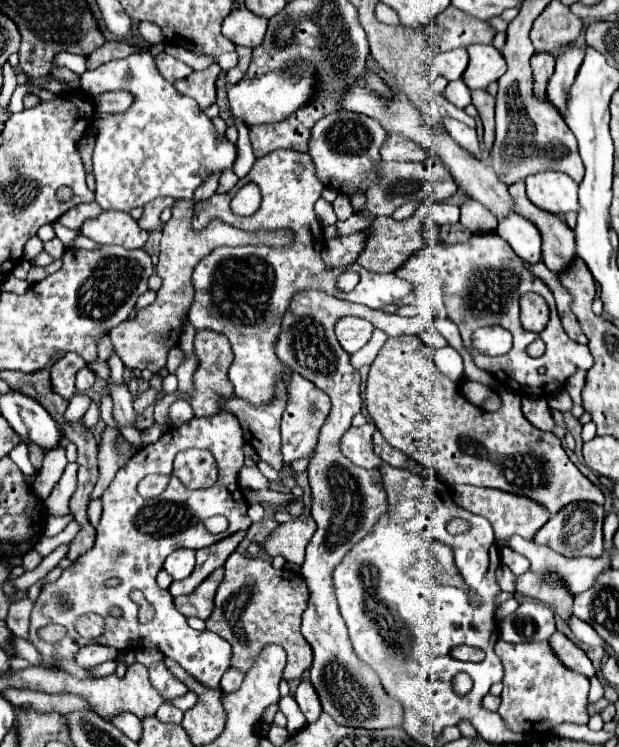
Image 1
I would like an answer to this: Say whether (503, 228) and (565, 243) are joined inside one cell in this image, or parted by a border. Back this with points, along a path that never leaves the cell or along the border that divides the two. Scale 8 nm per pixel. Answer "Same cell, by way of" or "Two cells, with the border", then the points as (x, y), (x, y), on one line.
Two cells, with the border (514, 211), (517, 214), (520, 214), (521, 216), (528, 218), (539, 229), (540, 237), (542, 237), (542, 260)

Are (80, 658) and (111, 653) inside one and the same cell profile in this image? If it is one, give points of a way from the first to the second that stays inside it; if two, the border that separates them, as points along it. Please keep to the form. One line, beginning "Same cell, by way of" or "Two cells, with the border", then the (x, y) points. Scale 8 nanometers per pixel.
Same cell, by way of (85, 658)

